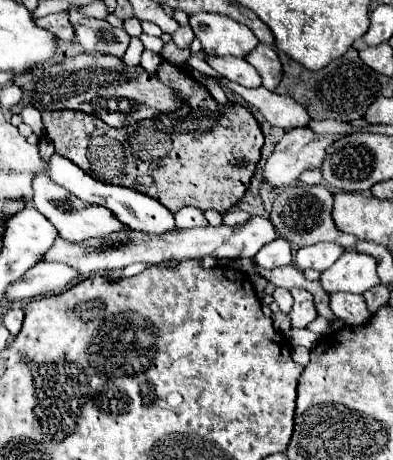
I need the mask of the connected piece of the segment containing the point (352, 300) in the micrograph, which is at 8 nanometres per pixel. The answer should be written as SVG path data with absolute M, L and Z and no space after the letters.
M333 293L331 295L331 309L347 325L361 325L369 319L369 311L367 311L363 295Z

